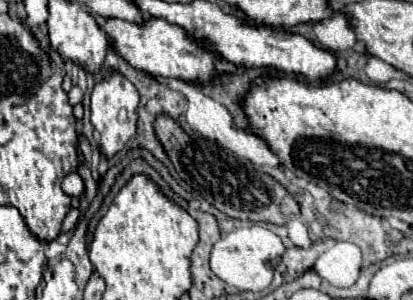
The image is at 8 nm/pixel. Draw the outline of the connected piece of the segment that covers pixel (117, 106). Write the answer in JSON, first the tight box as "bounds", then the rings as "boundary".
{"bounds":[91,74,139,158],"boundary":[[[111,74],[95,84],[91,92],[91,124],[99,134],[99,146],[105,158],[113,158],[133,136],[137,136],[137,104],[139,92],[121,74]]]}

